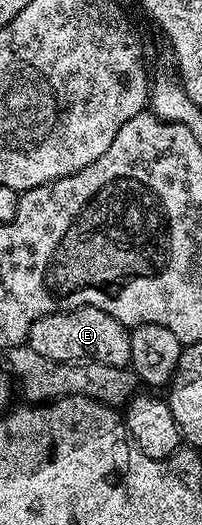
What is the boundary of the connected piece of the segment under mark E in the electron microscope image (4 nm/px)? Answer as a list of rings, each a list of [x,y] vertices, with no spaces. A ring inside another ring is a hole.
[[[74,308],[71,312],[54,312],[38,320],[27,336],[27,344],[37,354],[50,360],[94,362],[125,368],[131,362],[131,334],[113,314],[96,308]]]

